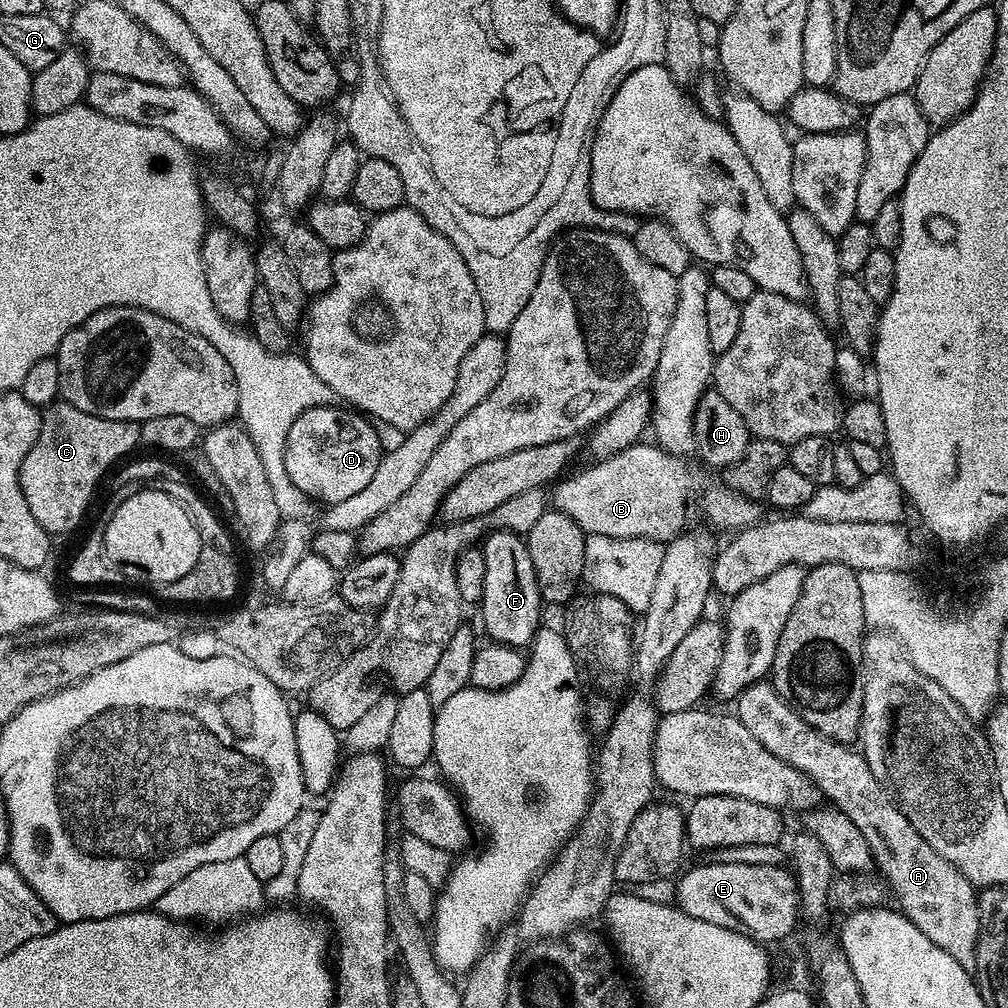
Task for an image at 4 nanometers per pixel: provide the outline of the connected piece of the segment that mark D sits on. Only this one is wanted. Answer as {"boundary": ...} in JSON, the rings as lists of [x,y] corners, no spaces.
{"boundary":[[[344,406],[306,410],[298,422],[290,426],[284,447],[286,474],[290,474],[290,482],[294,482],[302,494],[324,506],[358,494],[358,490],[374,478],[374,470],[378,470],[382,455],[382,436],[376,433],[375,427],[377,425],[369,417]]]}

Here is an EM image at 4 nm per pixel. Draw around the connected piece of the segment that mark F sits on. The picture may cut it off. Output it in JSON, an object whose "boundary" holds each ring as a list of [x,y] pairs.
{"boundary":[[[497,530],[483,537],[482,547],[486,558],[486,586],[478,605],[482,628],[492,635],[489,637],[495,643],[527,649],[542,627],[542,601],[525,537],[511,530]]]}

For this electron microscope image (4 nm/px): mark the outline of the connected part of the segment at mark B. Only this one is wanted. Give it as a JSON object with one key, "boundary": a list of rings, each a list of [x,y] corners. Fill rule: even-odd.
{"boundary":[[[641,442],[557,483],[550,504],[563,516],[574,518],[586,534],[667,542],[689,527],[688,503],[700,476],[688,463],[685,457],[670,454],[655,442]]]}

